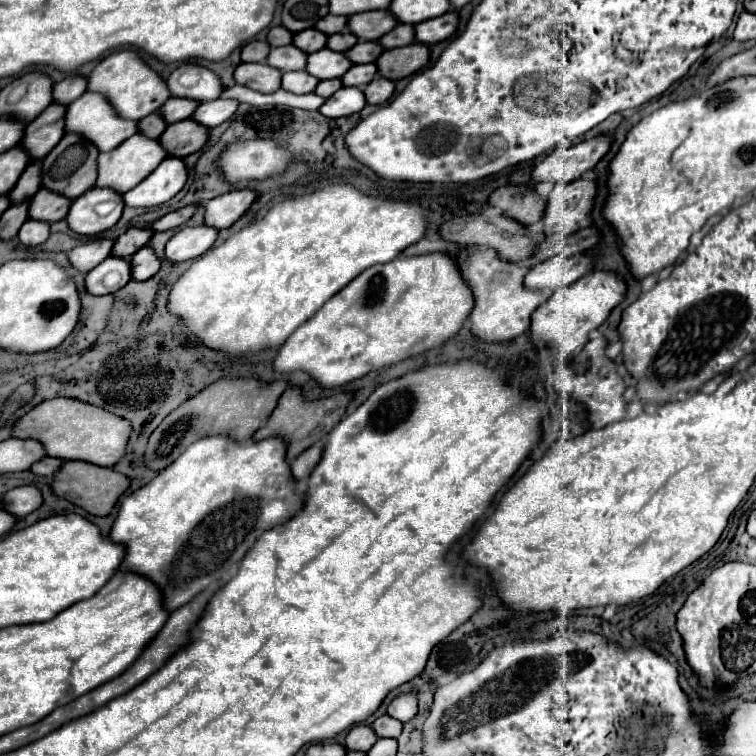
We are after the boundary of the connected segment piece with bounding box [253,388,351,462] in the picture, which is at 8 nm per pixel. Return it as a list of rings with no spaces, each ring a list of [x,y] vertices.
[[[289,388],[279,398],[279,404],[273,410],[273,414],[269,416],[267,424],[261,426],[253,434],[253,440],[265,440],[265,438],[271,438],[271,436],[283,438],[285,446],[287,446],[287,462],[291,462],[303,450],[307,450],[309,446],[313,446],[315,440],[321,440],[343,418],[349,400],[351,400],[351,394],[337,394],[337,396],[329,398],[329,400],[313,400],[313,402],[309,402],[309,400],[305,400],[301,396],[301,390]]]

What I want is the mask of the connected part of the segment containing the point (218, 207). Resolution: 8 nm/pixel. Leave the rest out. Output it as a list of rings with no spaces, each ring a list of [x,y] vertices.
[[[233,190],[233,192],[227,192],[223,196],[209,200],[205,206],[203,224],[217,228],[217,230],[233,226],[245,214],[245,210],[251,206],[255,196],[257,194],[251,190]]]

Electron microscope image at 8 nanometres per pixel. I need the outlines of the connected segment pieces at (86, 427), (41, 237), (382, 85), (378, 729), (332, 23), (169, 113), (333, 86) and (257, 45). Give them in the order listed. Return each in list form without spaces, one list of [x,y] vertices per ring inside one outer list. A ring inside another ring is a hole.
[[[53,398],[37,404],[25,416],[21,416],[13,426],[15,438],[33,438],[39,440],[51,458],[61,460],[83,460],[97,466],[113,466],[123,454],[129,440],[131,426],[125,418],[117,418],[103,408],[71,400],[71,398]]]
[[[27,220],[21,226],[17,238],[23,246],[39,246],[49,238],[49,224],[39,222],[39,220]]]
[[[377,76],[363,88],[363,94],[367,98],[367,104],[385,104],[393,96],[393,90],[395,84],[391,80]]]
[[[379,716],[375,722],[373,722],[373,732],[381,738],[397,738],[399,734],[401,734],[401,728],[403,728],[403,724],[401,722],[397,722],[395,718],[391,718],[391,716]]]
[[[327,14],[325,18],[321,18],[321,22],[317,22],[315,28],[321,30],[323,34],[327,34],[327,36],[337,34],[337,32],[345,32],[347,18],[345,16],[331,16],[331,14]]]
[[[169,98],[161,108],[159,108],[159,114],[165,118],[167,124],[173,124],[173,122],[179,122],[179,120],[187,120],[195,108],[199,106],[199,102],[195,100],[181,100],[181,98]]]
[[[335,78],[335,80],[323,80],[323,82],[317,84],[315,94],[321,96],[321,98],[329,98],[329,96],[335,94],[341,86],[343,86],[343,84],[341,84],[341,80],[337,80],[337,78]]]
[[[263,40],[249,42],[241,50],[241,60],[243,62],[265,62],[269,50],[271,50],[271,46],[267,42],[263,42]]]

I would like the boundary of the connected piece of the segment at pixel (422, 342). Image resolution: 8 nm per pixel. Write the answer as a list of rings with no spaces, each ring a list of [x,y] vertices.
[[[425,254],[425,256],[399,256],[393,262],[377,264],[363,274],[359,274],[349,286],[339,290],[321,310],[299,326],[279,348],[273,370],[279,374],[305,372],[319,388],[345,386],[357,378],[377,372],[385,366],[393,366],[411,356],[419,356],[433,350],[453,338],[463,326],[465,318],[473,308],[473,296],[469,286],[459,274],[459,266],[453,256],[447,254]]]

